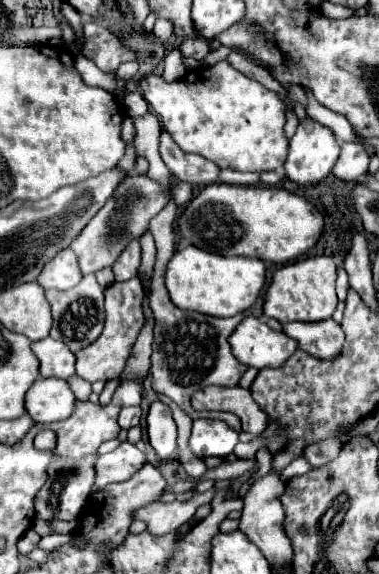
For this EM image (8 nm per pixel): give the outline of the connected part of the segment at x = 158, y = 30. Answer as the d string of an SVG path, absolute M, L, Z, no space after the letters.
M156 19L154 23L154 35L160 39L160 41L166 41L170 35L172 35L172 23L170 19Z

